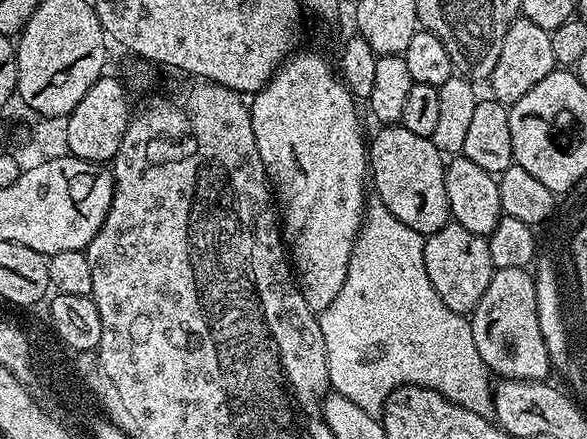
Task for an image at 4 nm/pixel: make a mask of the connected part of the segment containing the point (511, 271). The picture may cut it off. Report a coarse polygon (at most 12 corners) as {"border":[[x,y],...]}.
{"border":[[497,268],[470,313],[496,377],[546,381],[535,277]]}

